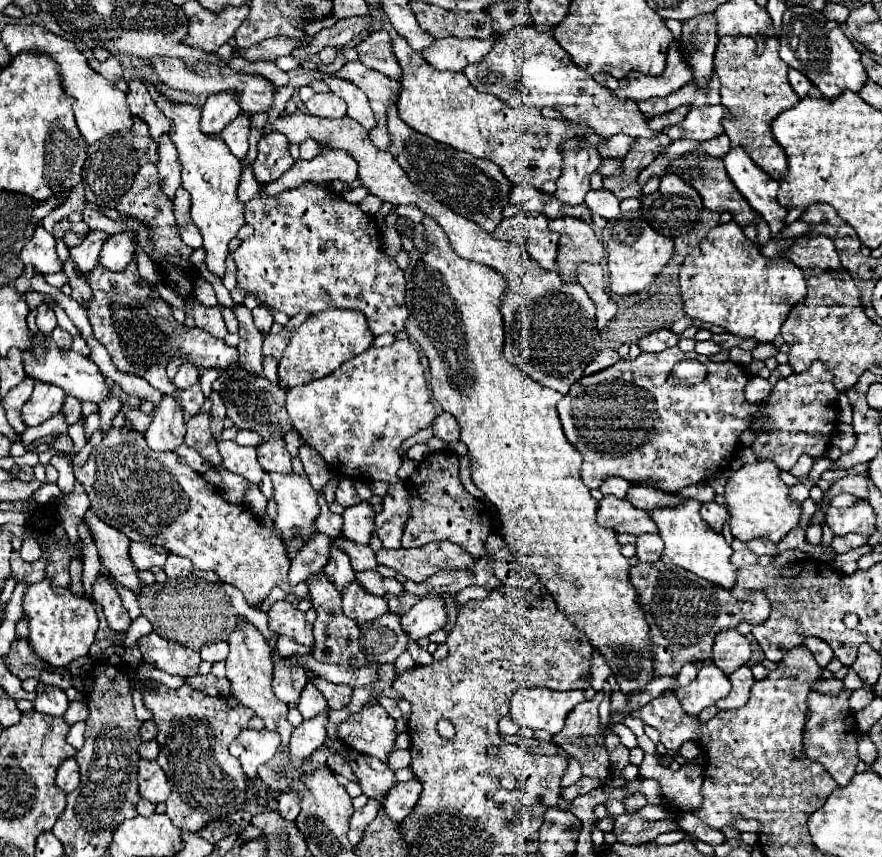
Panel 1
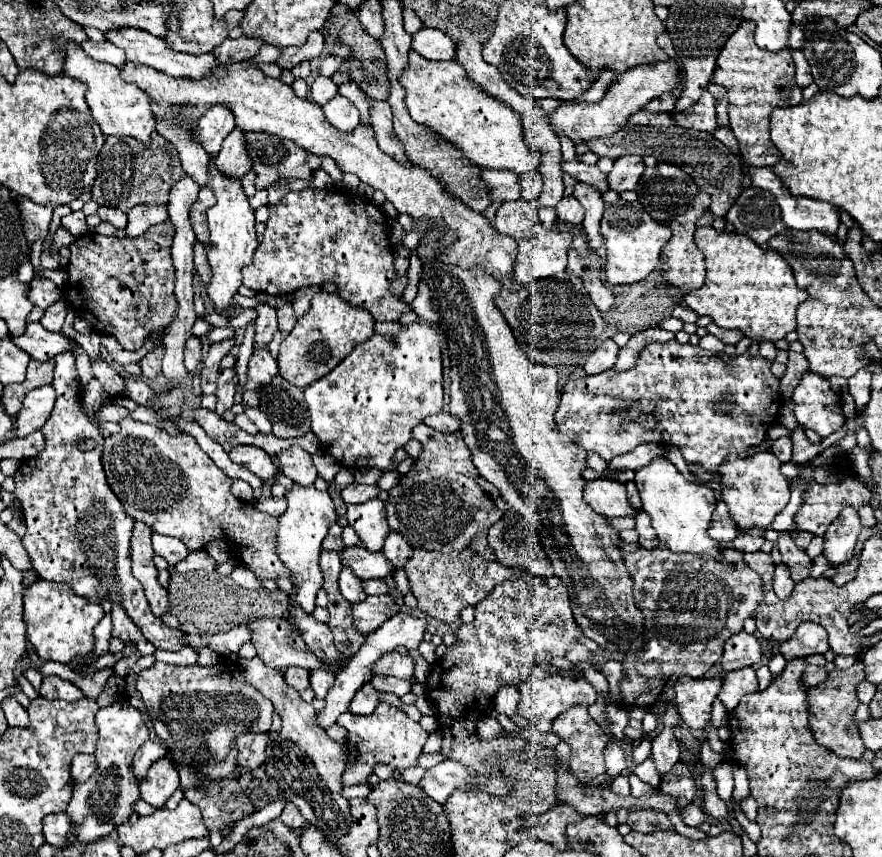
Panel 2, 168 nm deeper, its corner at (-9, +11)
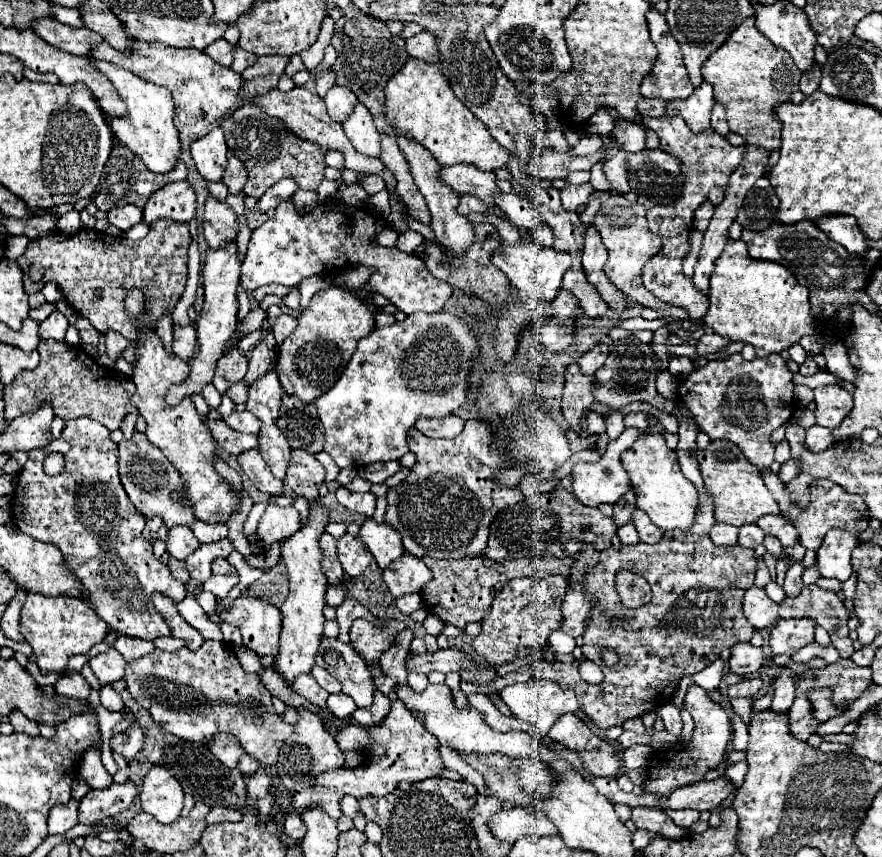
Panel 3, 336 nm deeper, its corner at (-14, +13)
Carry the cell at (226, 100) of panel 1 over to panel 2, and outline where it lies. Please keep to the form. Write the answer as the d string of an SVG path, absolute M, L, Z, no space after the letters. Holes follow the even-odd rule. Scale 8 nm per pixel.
M213 105L207 109L207 113L199 119L197 129L195 129L195 139L199 139L201 147L215 157L219 153L219 147L223 139L235 129L235 117L231 117L231 111L225 107Z

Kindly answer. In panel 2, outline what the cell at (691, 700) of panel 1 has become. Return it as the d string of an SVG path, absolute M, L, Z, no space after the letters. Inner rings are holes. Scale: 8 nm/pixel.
M681 677L675 685L677 707L689 729L703 729L711 721L713 699L721 691L721 679Z

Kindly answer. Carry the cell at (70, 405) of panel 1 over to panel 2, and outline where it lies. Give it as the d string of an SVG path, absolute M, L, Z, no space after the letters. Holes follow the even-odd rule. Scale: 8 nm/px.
M63 351L63 355L55 357L55 363L53 387L57 391L57 401L51 417L43 425L43 451L21 461L21 467L13 477L15 497L21 503L27 525L23 545L41 579L67 583L75 595L89 603L101 605L103 597L109 603L119 601L149 643L157 649L179 651L185 633L167 627L151 613L143 585L131 573L129 539L135 521L127 515L107 483L101 463L105 439L85 413L81 413L81 401L77 395L81 395L83 383L75 369L75 357L69 351ZM83 435L95 439L97 445L93 451L85 453L77 447L77 441Z

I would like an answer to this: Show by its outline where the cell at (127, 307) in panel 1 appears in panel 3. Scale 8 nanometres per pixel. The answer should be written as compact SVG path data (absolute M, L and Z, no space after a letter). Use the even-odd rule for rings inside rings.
M164 219L156 221L156 225L150 225L148 235L132 245L116 243L114 237L106 237L94 229L80 229L72 237L46 233L40 239L30 241L26 253L16 263L26 273L24 289L28 293L36 293L44 287L44 283L54 281L62 291L64 299L78 313L90 319L96 331L118 331L126 339L136 341L144 327L154 329L160 317L166 311L172 311L180 301L188 277L188 245L188 223ZM32 263L40 263L44 267L42 281L30 279L28 267ZM134 289L140 289L144 293L144 313L140 315L130 315L124 309L126 293ZM96 293L100 293L100 297Z

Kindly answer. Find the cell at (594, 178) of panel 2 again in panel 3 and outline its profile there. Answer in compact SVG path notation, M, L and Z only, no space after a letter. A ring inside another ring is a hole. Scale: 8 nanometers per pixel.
M544 149L544 153L536 151L530 157L530 173L544 179L566 179L574 171L590 171L590 167L604 159L604 153L594 153L588 157L576 157L570 153L558 153L552 149Z

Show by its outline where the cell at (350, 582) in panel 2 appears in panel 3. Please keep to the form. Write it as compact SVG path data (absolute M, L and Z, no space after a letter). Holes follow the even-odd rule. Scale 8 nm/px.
M344 599L344 603L340 607L336 607L336 613L338 613L338 625L340 625L340 635L338 639L344 641L344 643L350 643L350 637L348 637L348 631L350 631L350 625L354 619L358 617L364 617L364 619L372 619L368 607L364 607L360 601L356 599Z

